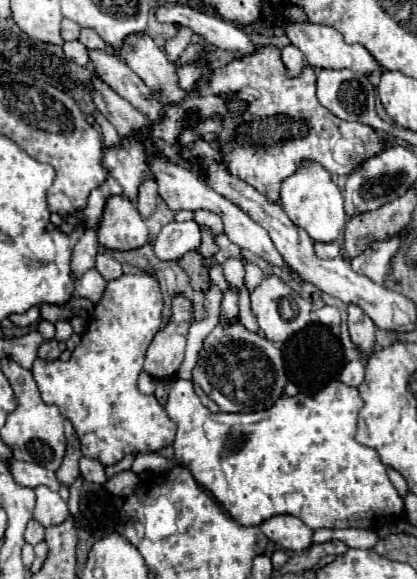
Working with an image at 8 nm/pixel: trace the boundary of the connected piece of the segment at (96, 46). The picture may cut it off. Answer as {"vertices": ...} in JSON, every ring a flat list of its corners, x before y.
{"vertices":[[82,28,82,32,80,32,80,42,82,42,88,50,106,50,106,44,102,42,102,38,98,38,98,34,94,34,94,30]]}

